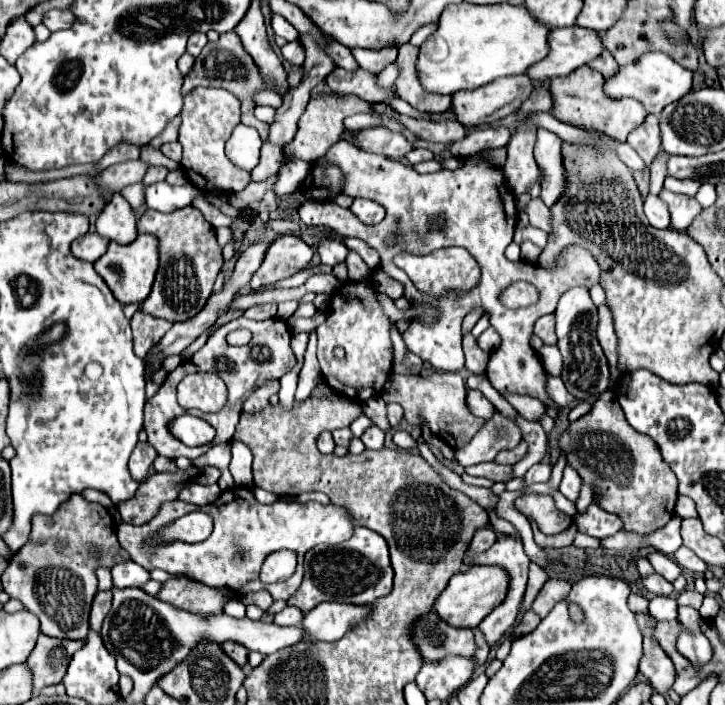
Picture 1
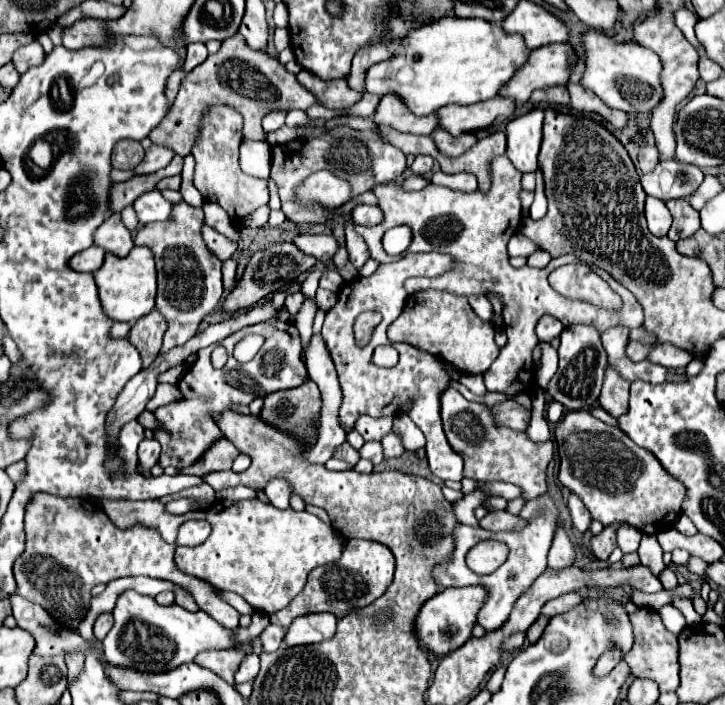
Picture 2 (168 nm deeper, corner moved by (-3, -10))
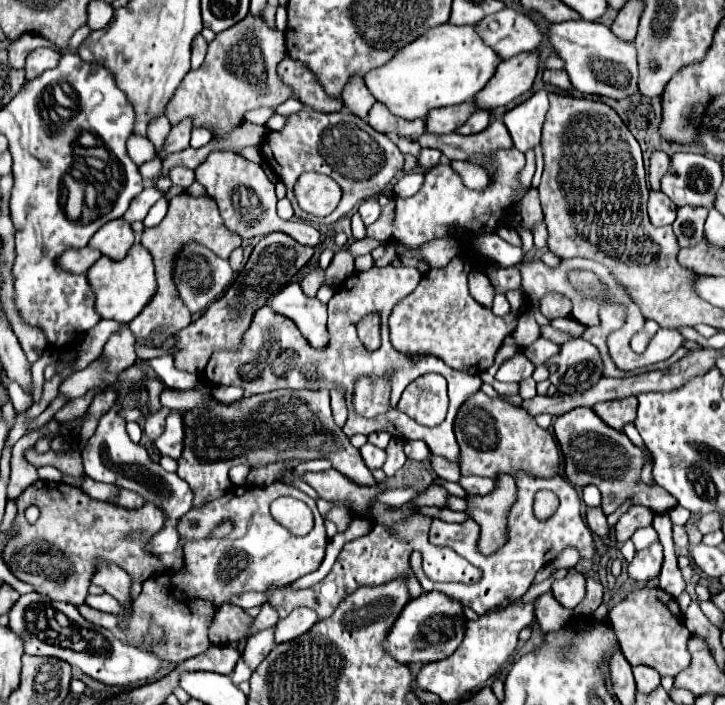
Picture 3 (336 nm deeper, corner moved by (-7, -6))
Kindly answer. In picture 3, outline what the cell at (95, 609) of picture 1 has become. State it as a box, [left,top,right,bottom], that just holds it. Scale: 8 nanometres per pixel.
[78,606,118,630]

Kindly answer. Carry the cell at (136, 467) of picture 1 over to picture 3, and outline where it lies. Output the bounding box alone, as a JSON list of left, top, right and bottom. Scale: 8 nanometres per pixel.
[144,408,170,444]

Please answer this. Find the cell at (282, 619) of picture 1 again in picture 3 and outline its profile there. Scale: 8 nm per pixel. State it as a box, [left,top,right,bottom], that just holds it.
[242,626,276,670]

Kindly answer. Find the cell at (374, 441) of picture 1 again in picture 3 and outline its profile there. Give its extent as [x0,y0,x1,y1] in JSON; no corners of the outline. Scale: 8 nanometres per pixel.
[360,442,386,470]

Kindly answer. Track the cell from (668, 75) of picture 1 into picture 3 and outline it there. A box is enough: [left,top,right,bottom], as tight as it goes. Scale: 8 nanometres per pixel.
[550,20,638,100]

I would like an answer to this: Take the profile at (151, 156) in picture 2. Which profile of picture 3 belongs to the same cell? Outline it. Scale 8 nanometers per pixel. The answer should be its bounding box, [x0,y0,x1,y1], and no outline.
[158,122,192,160]

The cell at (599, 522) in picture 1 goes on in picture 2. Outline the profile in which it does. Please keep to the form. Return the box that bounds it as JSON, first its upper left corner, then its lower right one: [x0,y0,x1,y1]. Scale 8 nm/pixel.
[616,523,640,552]

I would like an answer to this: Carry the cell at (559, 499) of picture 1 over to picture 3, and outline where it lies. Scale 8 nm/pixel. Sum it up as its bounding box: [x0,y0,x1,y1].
[460,476,496,494]

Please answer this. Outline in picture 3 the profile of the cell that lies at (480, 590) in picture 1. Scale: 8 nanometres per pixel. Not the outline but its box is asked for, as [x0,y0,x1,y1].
[388,592,466,664]

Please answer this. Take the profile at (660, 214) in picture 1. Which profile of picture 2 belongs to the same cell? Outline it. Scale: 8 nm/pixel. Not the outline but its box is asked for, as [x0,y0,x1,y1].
[646,198,672,236]

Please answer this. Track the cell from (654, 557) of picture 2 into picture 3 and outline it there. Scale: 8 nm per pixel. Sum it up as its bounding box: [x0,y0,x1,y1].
[632,526,658,552]

